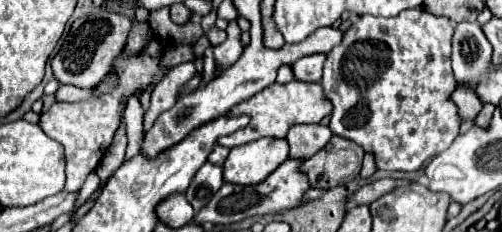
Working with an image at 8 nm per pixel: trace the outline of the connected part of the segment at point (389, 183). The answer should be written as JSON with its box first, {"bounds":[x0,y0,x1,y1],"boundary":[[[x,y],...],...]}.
{"bounds":[349,178,397,204],"boundary":[[[383,178],[383,180],[371,182],[371,184],[359,188],[357,194],[353,194],[349,198],[349,202],[351,204],[371,204],[373,200],[377,200],[377,198],[389,194],[391,190],[395,190],[395,186],[397,186],[397,180],[395,178]]]}

